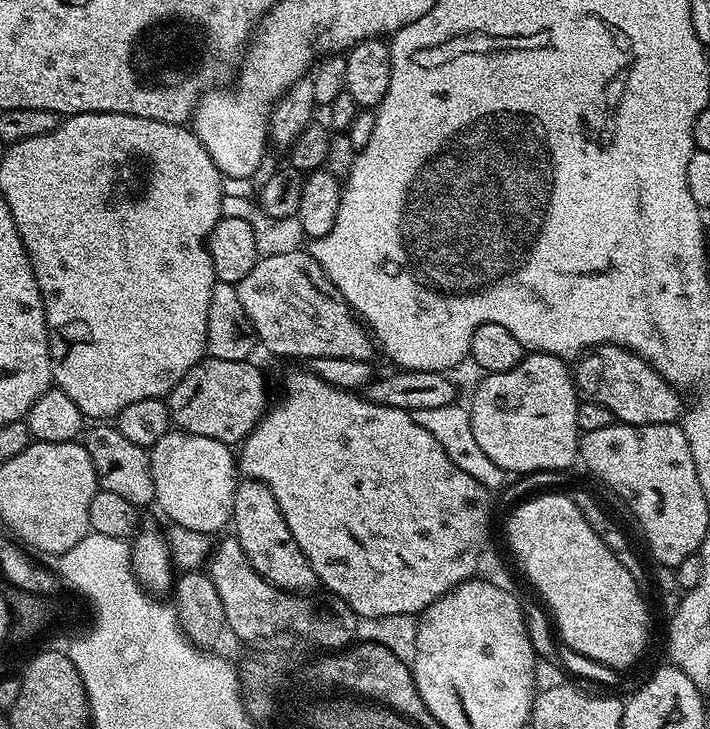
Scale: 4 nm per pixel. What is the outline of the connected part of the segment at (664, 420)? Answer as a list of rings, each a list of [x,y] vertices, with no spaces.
[[[601,344],[593,347],[587,354],[581,355],[578,363],[580,365],[574,368],[577,393],[583,399],[593,400],[602,406],[606,406],[606,410],[610,410],[616,415],[619,423],[675,424],[681,419],[682,407],[680,408],[679,396],[681,393],[673,385],[667,384],[664,381],[664,376],[658,374],[658,370],[648,360],[642,359],[636,352],[617,344]]]

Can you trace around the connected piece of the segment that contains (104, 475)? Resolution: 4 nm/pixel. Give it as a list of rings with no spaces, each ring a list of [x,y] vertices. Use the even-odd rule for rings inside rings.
[[[100,422],[89,427],[83,433],[82,443],[90,454],[90,462],[94,462],[96,471],[96,483],[99,491],[119,494],[126,498],[137,510],[155,501],[154,478],[152,477],[152,458],[149,449],[142,446],[134,446],[134,442],[128,441],[122,433],[111,423]]]

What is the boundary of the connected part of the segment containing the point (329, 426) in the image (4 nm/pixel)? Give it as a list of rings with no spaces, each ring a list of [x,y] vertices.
[[[301,370],[292,372],[284,380],[284,397],[273,403],[256,423],[254,430],[238,448],[238,472],[241,477],[250,480],[261,480],[278,498],[278,510],[294,534],[294,542],[302,546],[302,554],[316,572],[317,581],[325,584],[340,600],[345,600],[357,613],[357,617],[382,618],[383,615],[408,614],[416,616],[430,607],[439,596],[445,596],[451,588],[456,588],[463,580],[476,576],[479,555],[486,549],[488,540],[488,523],[492,520],[492,500],[490,490],[485,484],[479,484],[466,470],[458,470],[454,462],[448,460],[446,450],[430,434],[422,430],[410,412],[403,412],[394,406],[378,406],[364,399],[363,395],[346,388],[335,388],[318,378],[313,372]]]

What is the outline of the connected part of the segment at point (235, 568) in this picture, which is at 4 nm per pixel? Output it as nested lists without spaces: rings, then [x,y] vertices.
[[[235,542],[224,544],[213,551],[207,565],[208,577],[218,589],[218,598],[222,598],[224,622],[229,633],[233,632],[244,644],[260,644],[263,640],[272,640],[279,632],[293,632],[296,638],[316,636],[315,647],[320,650],[341,650],[353,643],[351,627],[327,628],[319,624],[306,609],[300,608],[295,595],[282,592],[265,580],[246,580],[254,566],[246,558],[242,546]]]

